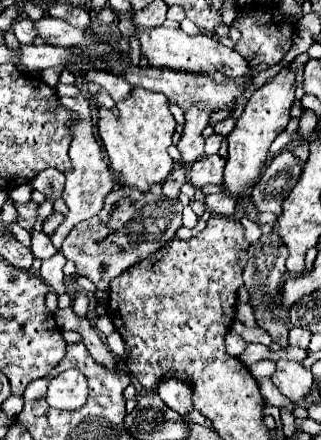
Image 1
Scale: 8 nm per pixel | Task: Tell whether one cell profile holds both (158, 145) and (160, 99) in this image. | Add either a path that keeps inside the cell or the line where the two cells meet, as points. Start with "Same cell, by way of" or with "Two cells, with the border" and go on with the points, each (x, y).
Same cell, by way of (157, 122)

